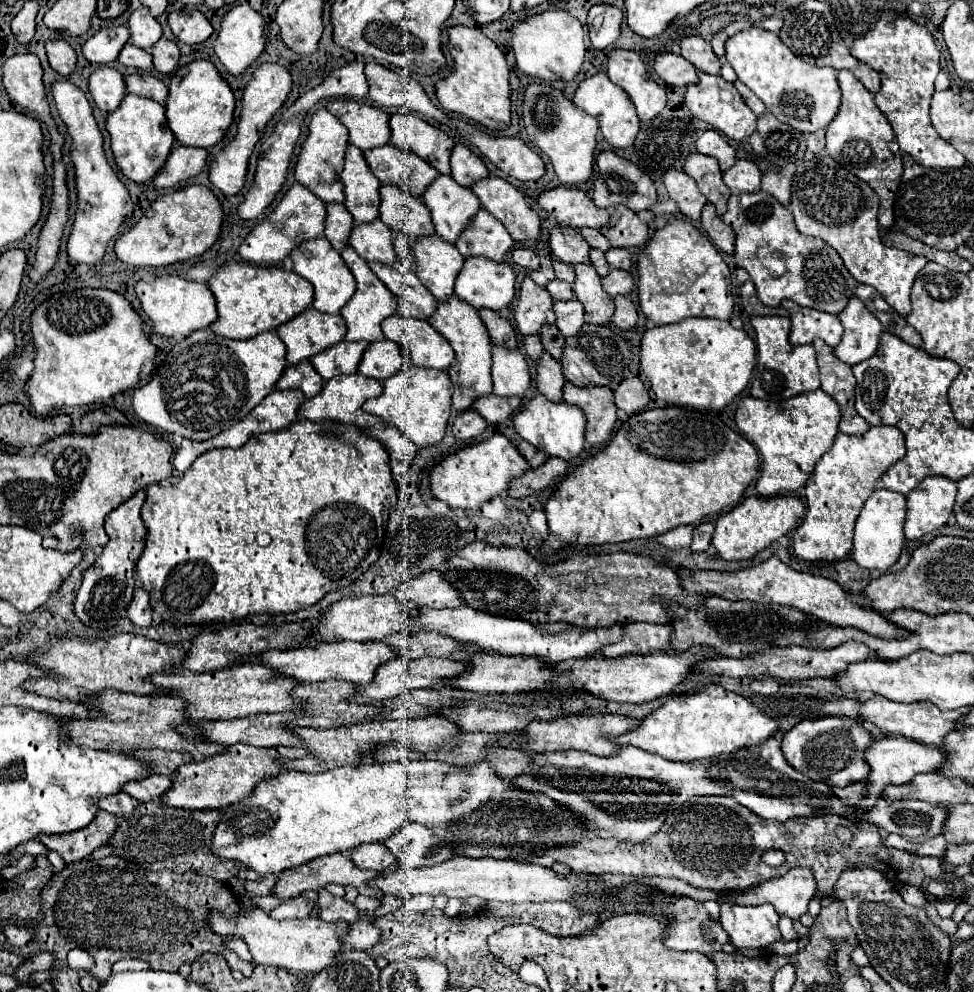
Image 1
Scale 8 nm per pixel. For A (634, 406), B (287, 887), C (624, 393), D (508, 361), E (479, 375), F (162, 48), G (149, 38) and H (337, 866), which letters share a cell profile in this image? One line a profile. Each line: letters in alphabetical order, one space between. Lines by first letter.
A C
B H
D
E
F
G

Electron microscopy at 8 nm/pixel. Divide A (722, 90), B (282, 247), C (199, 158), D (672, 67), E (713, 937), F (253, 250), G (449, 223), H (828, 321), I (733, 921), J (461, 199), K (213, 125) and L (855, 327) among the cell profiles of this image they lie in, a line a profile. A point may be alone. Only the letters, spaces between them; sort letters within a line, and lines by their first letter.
A
B F
C
D
E
G J
H
I
K
L

